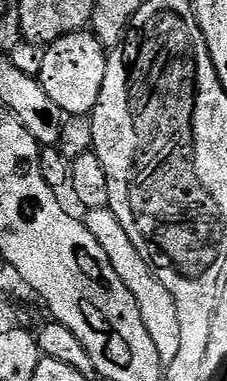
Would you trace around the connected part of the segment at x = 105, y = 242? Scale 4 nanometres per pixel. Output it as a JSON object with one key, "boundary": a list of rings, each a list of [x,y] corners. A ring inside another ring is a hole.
{"boundary":[[[91,208],[85,213],[84,223],[86,229],[100,242],[100,247],[104,254],[108,254],[108,262],[120,274],[124,286],[136,298],[136,306],[140,306],[140,318],[144,318],[144,330],[148,330],[148,335],[152,337],[152,342],[156,346],[156,354],[160,354],[163,365],[170,364],[172,358],[176,358],[176,350],[180,350],[180,322],[176,319],[176,302],[168,290],[154,276],[149,264],[140,258],[136,246],[132,246],[132,238],[128,238],[124,226],[116,218],[116,214],[109,208]]]}

